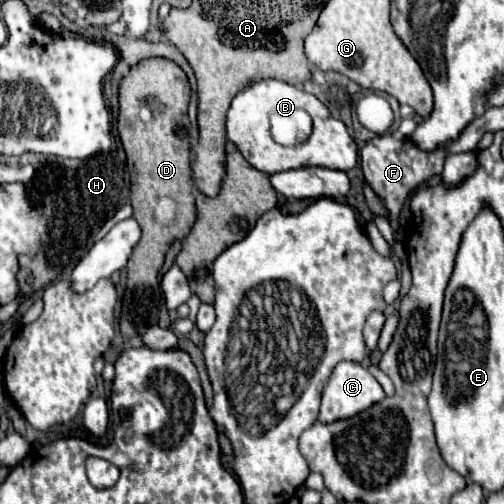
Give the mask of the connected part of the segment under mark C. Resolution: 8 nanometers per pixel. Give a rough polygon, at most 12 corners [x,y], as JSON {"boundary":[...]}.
{"boundary":[[339,362],[323,390],[323,424],[385,398],[357,362]]}

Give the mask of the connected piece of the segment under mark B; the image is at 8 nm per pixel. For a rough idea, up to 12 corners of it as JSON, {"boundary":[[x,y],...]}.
{"boundary":[[281,80],[233,98],[227,138],[265,174],[347,172],[357,144]]}

